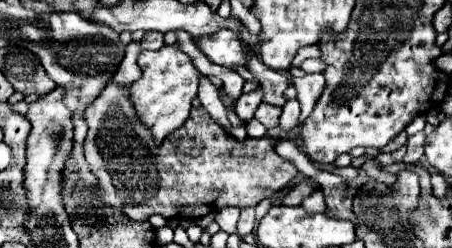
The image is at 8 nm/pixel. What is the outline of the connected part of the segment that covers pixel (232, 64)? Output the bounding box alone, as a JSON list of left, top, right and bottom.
[197,29,249,71]

